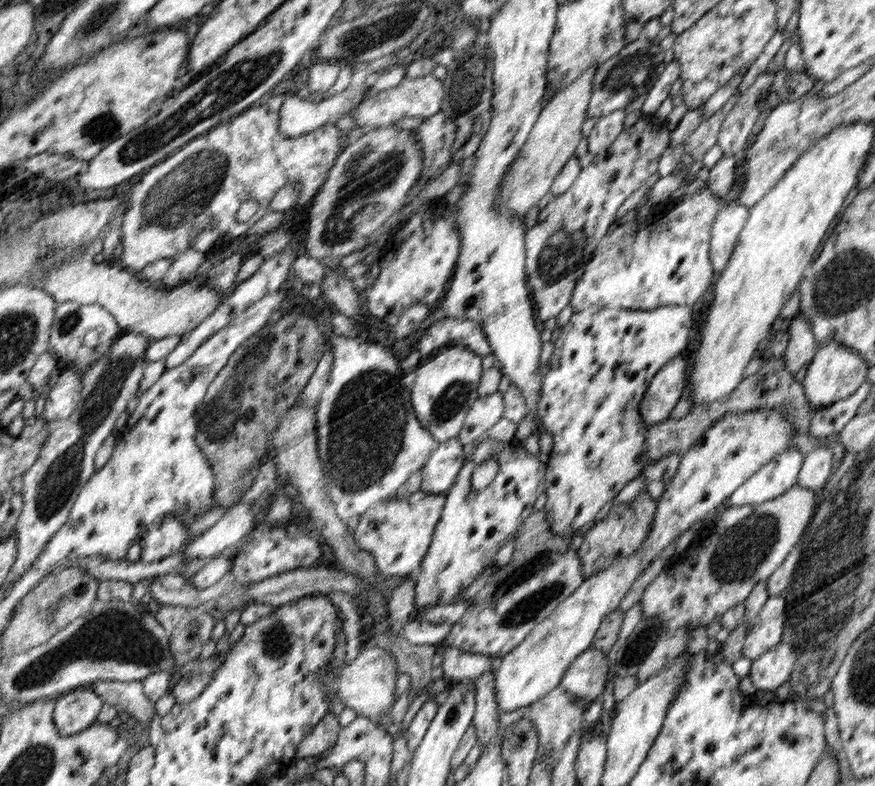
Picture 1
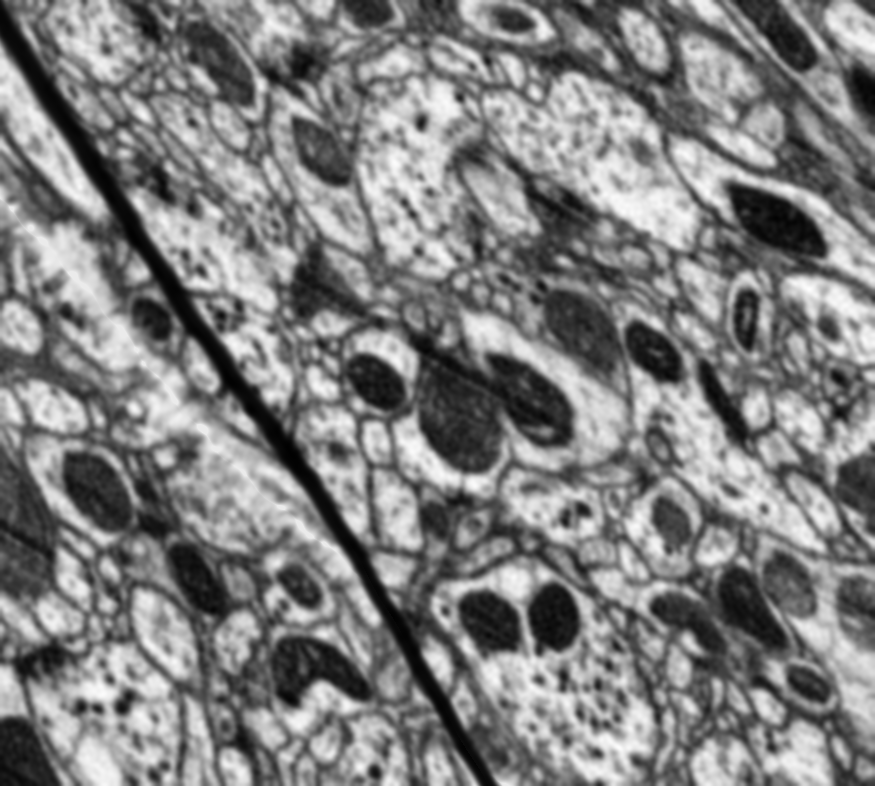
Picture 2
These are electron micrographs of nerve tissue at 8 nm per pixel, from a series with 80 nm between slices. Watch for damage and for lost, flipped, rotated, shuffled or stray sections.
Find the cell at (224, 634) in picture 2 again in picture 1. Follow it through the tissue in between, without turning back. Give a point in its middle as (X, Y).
(586, 679)

